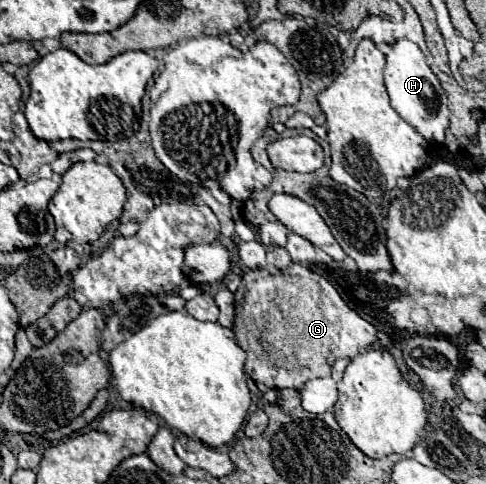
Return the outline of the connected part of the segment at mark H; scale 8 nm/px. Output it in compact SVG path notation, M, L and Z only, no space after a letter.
M401 40L391 46L391 52L387 54L387 66L385 66L385 88L389 92L393 110L407 124L411 124L427 142L445 140L445 132L449 128L447 96L443 92L437 76L427 66L425 54L419 50L417 44L409 42L409 40Z

